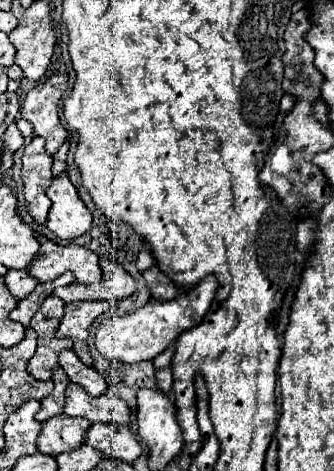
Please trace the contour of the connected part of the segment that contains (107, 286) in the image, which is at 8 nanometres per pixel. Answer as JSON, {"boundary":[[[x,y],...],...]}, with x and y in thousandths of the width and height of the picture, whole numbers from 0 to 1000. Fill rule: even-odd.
{"boundary":[[[299,548],[305,565],[305,594],[269,607],[246,603],[204,603],[192,611],[168,611],[156,624],[192,637],[198,645],[210,641],[246,641],[246,637],[323,637],[323,641],[353,641],[377,628],[389,628],[407,616],[401,590],[347,556],[329,548]]]}

